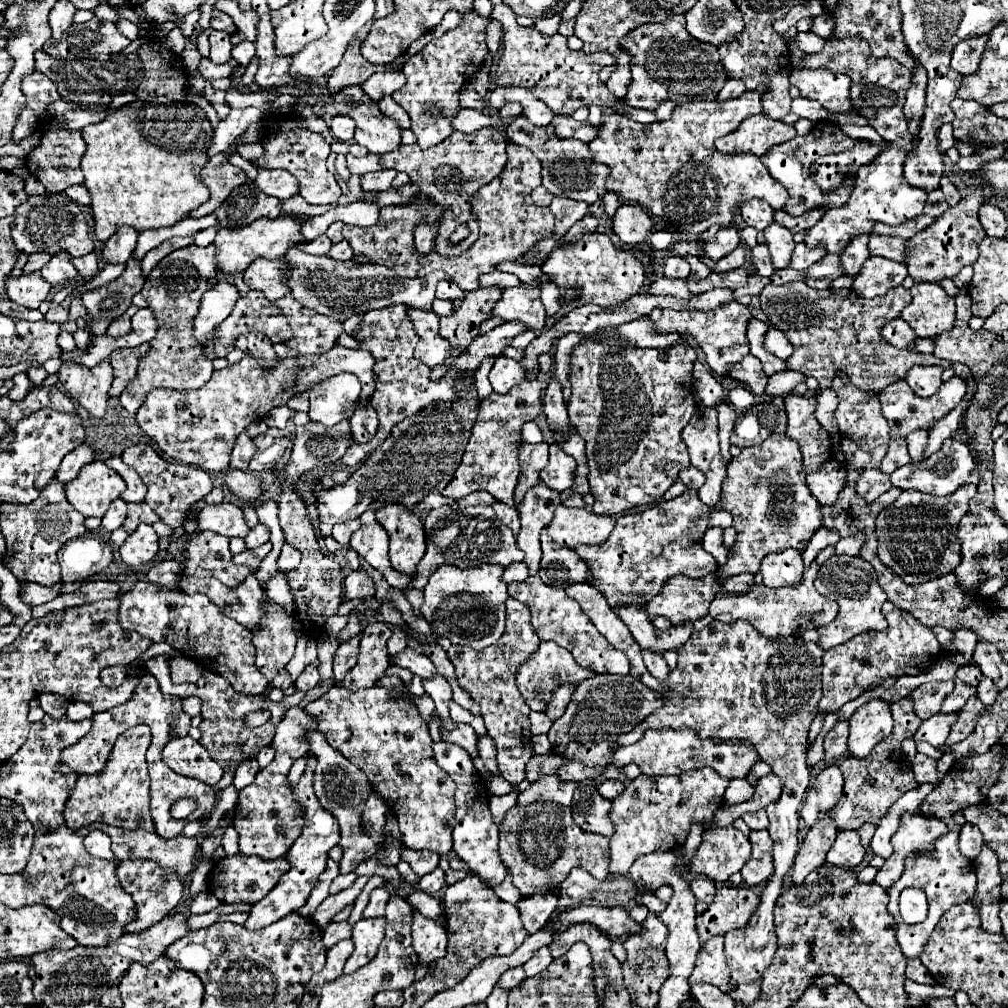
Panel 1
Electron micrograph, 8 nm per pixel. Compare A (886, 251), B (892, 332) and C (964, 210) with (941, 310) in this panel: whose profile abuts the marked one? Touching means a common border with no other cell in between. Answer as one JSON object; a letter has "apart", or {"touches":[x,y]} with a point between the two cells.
{"A":"apart","B":{"touches":[910,327]},"C":{"touches":[927,281]}}

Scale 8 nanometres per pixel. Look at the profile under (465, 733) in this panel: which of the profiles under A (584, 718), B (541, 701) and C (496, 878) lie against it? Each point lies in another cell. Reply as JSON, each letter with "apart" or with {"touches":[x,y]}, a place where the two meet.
{"A":"apart","B":"apart","C":{"touches":[459,746]}}

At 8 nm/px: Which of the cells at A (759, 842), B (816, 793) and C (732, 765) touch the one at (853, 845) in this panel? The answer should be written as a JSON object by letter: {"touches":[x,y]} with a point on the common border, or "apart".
{"A":"apart","B":"apart","C":"apart"}

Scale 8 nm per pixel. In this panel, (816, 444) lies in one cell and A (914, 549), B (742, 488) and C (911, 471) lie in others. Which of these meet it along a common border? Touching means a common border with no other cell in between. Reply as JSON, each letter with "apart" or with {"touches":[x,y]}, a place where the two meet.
{"A":"apart","B":{"touches":[800,452]},"C":"apart"}

